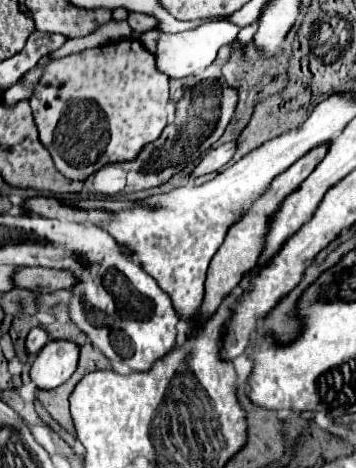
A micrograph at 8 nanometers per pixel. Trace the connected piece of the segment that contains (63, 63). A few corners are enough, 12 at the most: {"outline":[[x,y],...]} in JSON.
{"outline":[[136,39],[44,55],[30,97],[82,181],[166,127],[168,77]]}

